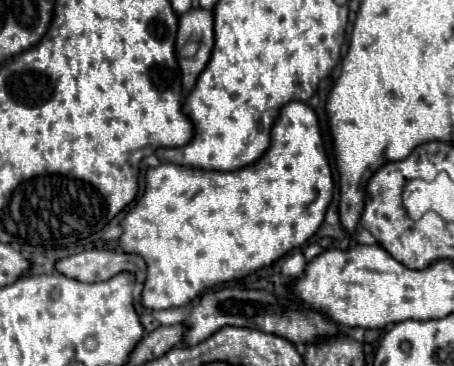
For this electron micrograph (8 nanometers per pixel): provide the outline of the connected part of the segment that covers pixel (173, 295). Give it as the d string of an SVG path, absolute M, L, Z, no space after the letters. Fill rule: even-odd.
M296 100L282 106L270 132L270 148L250 166L234 172L194 170L170 162L148 168L146 190L120 222L122 236L118 238L118 246L124 252L138 254L146 260L142 306L150 310L186 306L202 290L228 280L240 280L282 258L292 248L306 244L324 220L332 200L332 188L332 170L320 138L318 118L308 104Z

